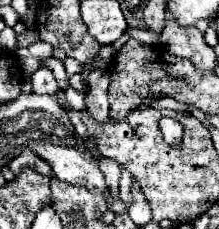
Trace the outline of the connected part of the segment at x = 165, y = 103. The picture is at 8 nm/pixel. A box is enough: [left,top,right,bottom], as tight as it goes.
[137,97,190,114]

